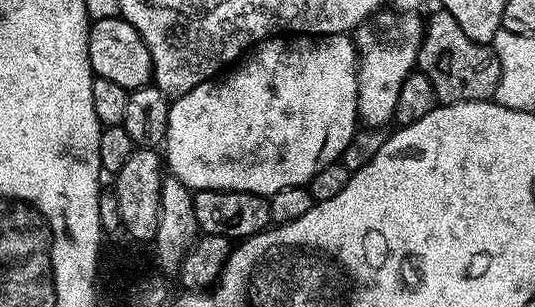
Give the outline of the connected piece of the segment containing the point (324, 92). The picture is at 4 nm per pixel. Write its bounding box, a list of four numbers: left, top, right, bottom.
[165,34,359,196]

